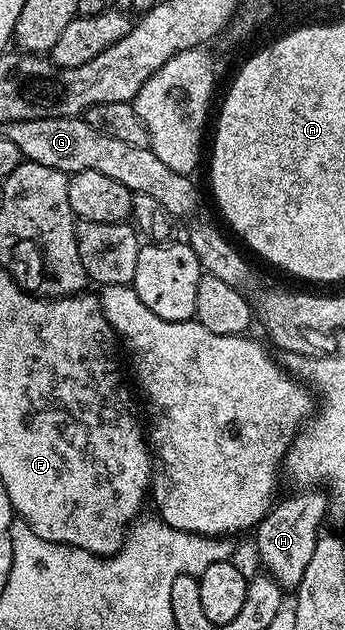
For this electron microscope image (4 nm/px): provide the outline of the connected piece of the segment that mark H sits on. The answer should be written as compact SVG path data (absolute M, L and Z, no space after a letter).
M305 488L302 494L293 494L276 503L255 528L257 534L257 558L262 562L264 573L281 585L282 591L296 591L303 572L315 553L315 544L319 537L317 525L325 518L327 498L316 494L316 489Z

